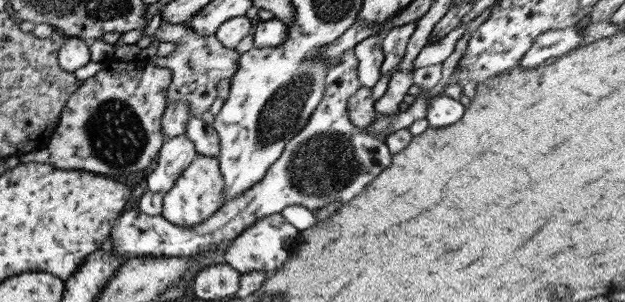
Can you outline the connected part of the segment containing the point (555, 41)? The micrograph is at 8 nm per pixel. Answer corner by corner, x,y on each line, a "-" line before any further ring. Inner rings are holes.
576,24
569,28
559,30
548,30
533,42
531,48
523,55
520,66
531,69
543,64
547,58
562,57
571,52
574,48
585,45
585,35
583,29
579,29

